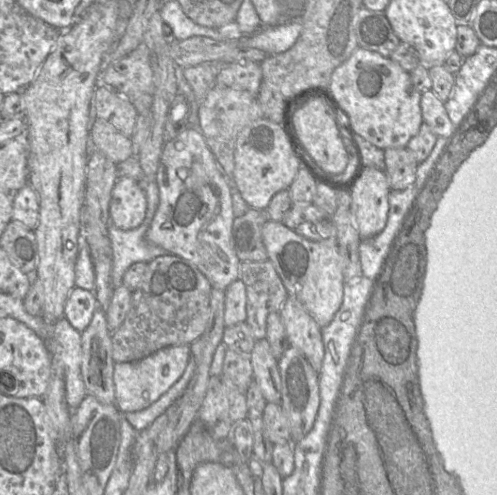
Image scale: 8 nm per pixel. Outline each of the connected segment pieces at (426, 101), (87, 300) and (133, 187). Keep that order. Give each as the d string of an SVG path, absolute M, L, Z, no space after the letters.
M432 90L422 92L420 106L423 122L438 137L447 137L451 134L454 124L451 122L445 102L442 101Z
M75 287L67 298L64 317L73 328L82 333L98 308L100 307L93 292Z
M130 177L118 178L110 200L110 223L120 230L133 230L145 219L147 199L140 184Z

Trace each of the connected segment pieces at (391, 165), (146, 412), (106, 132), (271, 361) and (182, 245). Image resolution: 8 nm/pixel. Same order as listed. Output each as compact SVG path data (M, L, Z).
M406 148L384 150L385 174L391 190L402 190L414 186L417 166L420 162Z
M191 356L182 376L158 400L143 410L123 413L136 432L146 429L182 395L194 370L195 360Z
M96 118L94 120L89 134L95 150L104 154L116 165L133 155L131 138L121 134L103 119Z
M266 338L257 340L249 355L255 381L267 403L279 403L281 378L278 360L274 357Z
M185 129L165 143L155 181L159 188L160 202L146 233L147 241L172 255L190 261L209 280L213 289L226 291L239 278L240 260L234 251L232 241L235 216L228 180L201 132Z

